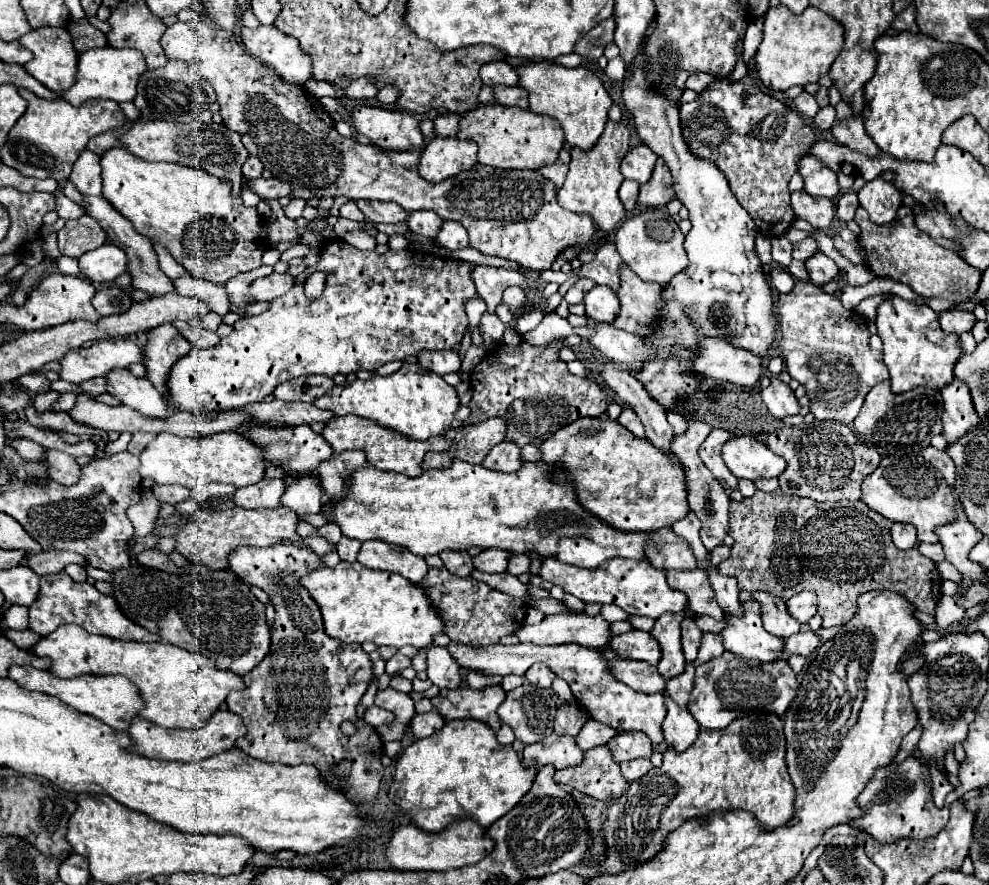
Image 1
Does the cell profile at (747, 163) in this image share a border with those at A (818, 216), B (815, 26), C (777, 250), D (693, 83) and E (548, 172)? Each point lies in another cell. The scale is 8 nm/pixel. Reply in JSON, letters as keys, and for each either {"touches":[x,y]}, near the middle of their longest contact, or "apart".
{"A":{"touches":[791,206]},"B":{"touches":[761,84]},"C":{"touches":[777,235]},"D":{"touches":[707,86]},"E":"apart"}

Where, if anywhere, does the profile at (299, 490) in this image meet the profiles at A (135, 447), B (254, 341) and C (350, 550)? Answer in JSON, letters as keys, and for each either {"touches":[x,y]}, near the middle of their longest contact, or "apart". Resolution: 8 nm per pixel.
{"A":"apart","B":"apart","C":"apart"}

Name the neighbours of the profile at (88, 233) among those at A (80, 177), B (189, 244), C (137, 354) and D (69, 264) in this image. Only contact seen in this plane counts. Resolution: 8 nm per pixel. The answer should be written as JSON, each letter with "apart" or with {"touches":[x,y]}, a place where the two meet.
{"A":"apart","B":"apart","C":"apart","D":{"touches":[70,256]}}

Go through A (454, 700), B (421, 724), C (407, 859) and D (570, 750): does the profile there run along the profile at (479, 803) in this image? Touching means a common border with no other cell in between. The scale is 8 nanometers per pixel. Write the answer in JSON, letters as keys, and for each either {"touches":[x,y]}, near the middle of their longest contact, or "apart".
{"A":{"touches":[473,719]},"B":{"touches":[432,733]},"C":{"touches":[448,827]},"D":{"touches":[524,763]}}

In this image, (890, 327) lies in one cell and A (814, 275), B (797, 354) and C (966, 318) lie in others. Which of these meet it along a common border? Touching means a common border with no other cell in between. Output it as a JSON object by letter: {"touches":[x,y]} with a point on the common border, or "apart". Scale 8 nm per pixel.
{"A":"apart","B":{"touches":[885,365]},"C":{"touches":[942,329]}}

